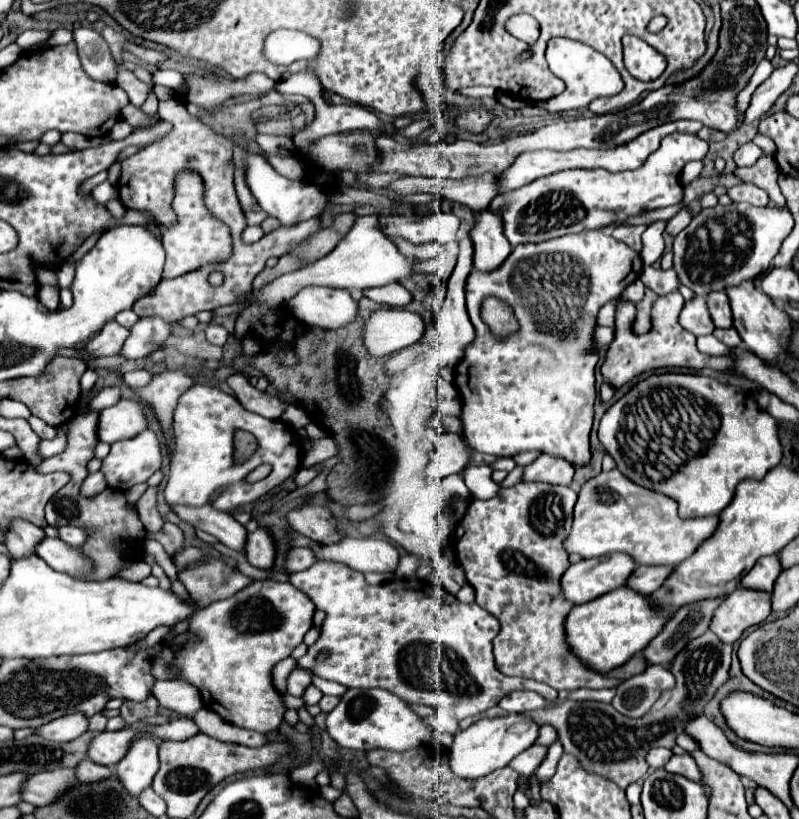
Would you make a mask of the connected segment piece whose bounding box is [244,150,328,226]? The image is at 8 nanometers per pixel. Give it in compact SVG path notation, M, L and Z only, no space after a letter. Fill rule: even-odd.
M248 150L246 156L244 156L244 166L246 166L246 184L248 184L250 192L252 192L252 196L256 198L256 202L260 204L260 208L268 216L278 218L284 226L298 224L302 220L314 218L314 216L324 212L324 208L328 204L328 198L322 192L322 188L318 188L314 184L306 184L304 180L288 180L288 178L280 176L268 164L268 160L262 154L258 154L258 152L250 152Z

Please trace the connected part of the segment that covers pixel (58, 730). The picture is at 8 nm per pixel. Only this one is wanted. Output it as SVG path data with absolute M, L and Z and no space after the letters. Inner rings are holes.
M66 714L48 722L46 726L38 728L38 734L46 740L54 742L68 742L82 736L88 730L88 716L86 714Z

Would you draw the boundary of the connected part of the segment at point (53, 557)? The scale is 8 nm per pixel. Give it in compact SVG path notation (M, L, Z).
M44 538L36 546L36 554L54 570L70 576L88 576L92 572L92 562L80 554L80 548L68 546L60 538Z

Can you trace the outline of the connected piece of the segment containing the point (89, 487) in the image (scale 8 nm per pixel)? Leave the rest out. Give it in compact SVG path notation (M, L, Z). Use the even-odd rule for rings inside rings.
M99 470L95 473L90 473L84 480L80 493L84 497L93 497L101 493L107 487L104 475Z

